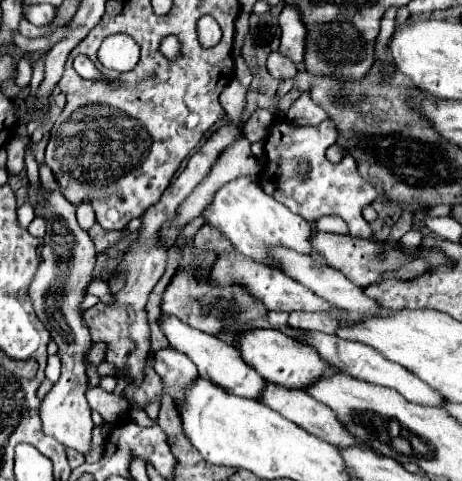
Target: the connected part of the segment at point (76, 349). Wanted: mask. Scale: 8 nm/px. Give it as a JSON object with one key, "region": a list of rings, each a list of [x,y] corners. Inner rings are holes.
{"region":[[[28,185],[28,203],[34,207],[34,213],[38,217],[44,217],[48,221],[44,235],[42,263],[30,285],[30,299],[34,303],[38,319],[44,323],[44,327],[48,327],[50,337],[56,341],[58,357],[62,361],[62,377],[58,383],[54,383],[54,387],[44,397],[40,407],[42,429],[46,435],[54,437],[62,445],[72,447],[80,453],[88,453],[92,443],[94,423],[90,419],[90,405],[84,397],[88,381],[84,355],[90,349],[90,335],[86,325],[82,323],[82,311],[78,309],[78,305],[84,297],[88,281],[92,279],[96,249],[88,233],[82,231],[80,225],[76,223],[74,205],[68,203],[64,195],[58,193],[58,189],[48,189],[44,185],[40,187]]]}

